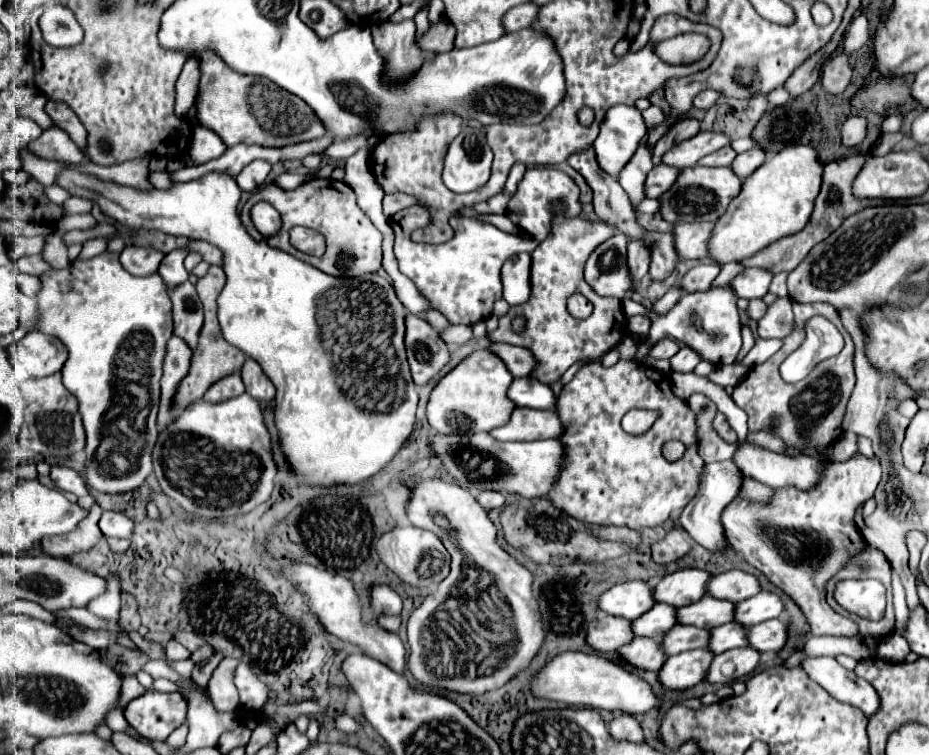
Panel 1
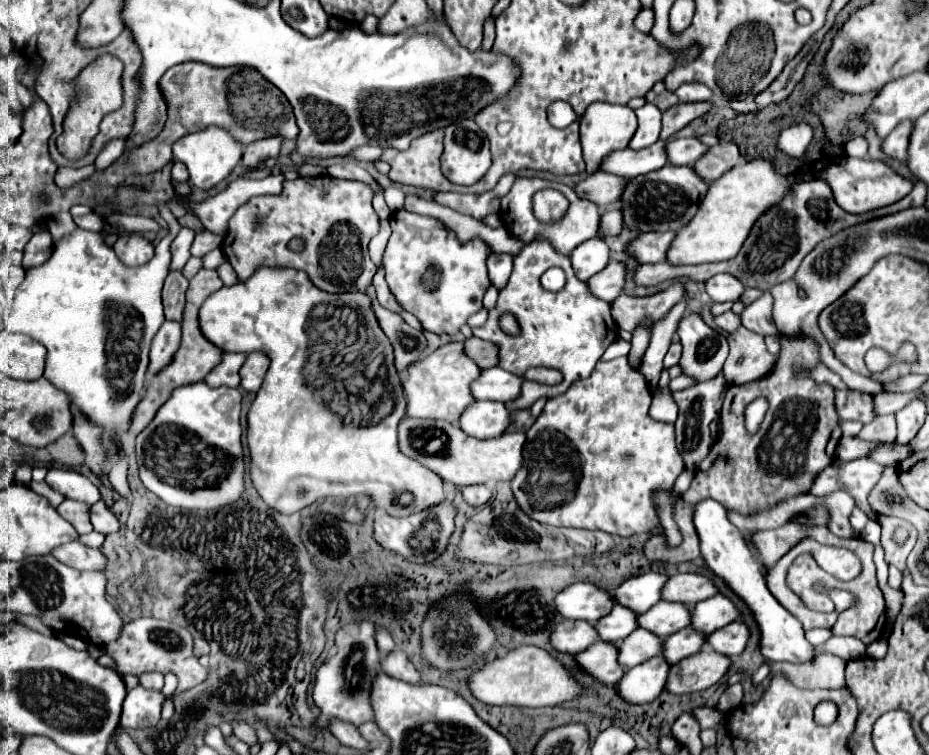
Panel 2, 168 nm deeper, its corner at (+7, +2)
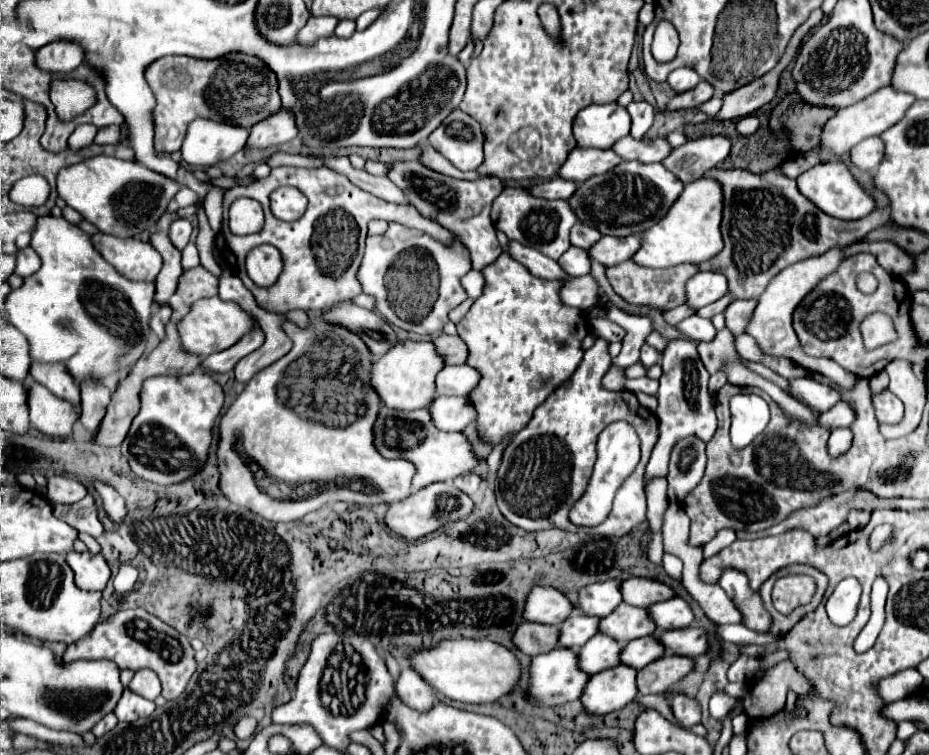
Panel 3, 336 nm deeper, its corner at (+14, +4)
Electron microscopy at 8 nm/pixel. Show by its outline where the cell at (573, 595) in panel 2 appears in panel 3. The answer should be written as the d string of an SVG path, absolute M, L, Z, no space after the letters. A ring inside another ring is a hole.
M533 587L525 599L523 621L559 625L573 611L571 601L553 587Z

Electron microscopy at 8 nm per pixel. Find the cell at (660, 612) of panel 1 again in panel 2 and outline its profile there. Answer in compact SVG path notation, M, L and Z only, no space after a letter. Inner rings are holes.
M616 605L610 615L606 615L596 623L596 629L600 631L600 639L612 643L622 643L638 627L640 627L638 613L624 605Z

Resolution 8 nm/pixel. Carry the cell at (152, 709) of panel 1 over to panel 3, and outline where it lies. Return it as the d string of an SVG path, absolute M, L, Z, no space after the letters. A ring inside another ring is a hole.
M129 689L123 691L121 699L115 705L115 715L119 721L137 721L141 717L149 717L155 711L155 703L143 699L141 695L131 693Z

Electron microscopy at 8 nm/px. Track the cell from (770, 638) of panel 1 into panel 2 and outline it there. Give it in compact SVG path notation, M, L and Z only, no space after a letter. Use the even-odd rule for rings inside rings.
M736 621L708 635L708 645L716 651L722 651L728 657L734 657L744 651L744 647L748 645L748 639L750 639L748 625L742 621Z

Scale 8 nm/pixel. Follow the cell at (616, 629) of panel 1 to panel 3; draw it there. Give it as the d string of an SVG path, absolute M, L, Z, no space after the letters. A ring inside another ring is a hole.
M521 623L513 631L513 645L531 657L547 653L557 647L557 629L541 623Z

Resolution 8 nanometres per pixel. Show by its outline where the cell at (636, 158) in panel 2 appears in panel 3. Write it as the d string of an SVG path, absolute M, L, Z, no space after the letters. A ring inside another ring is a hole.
M575 147L567 155L565 163L557 169L557 177L565 179L565 181L581 183L587 177L593 177L597 173L607 173L619 161L621 161L621 157L617 157L611 149L603 151L603 149L583 149L583 147Z

